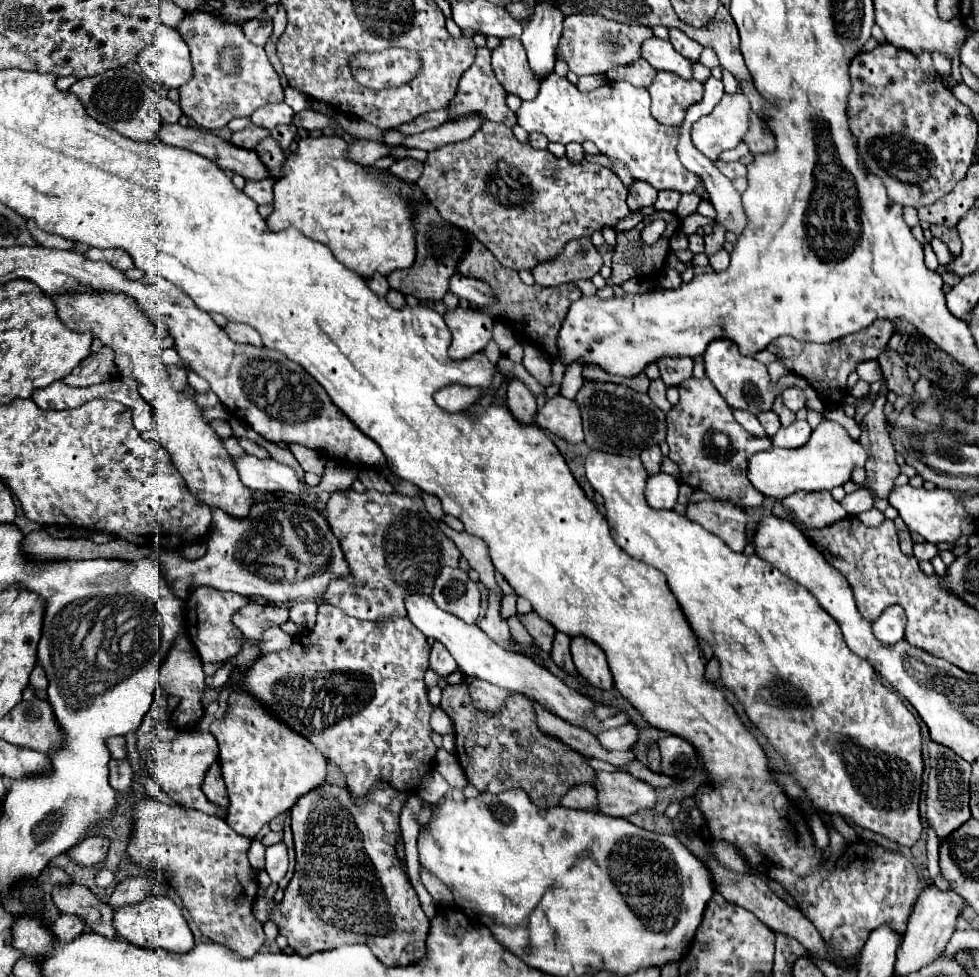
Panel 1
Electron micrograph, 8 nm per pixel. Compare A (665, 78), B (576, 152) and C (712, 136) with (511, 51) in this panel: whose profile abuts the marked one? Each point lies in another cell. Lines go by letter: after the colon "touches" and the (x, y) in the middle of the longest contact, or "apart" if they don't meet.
A: apart
B: apart
C: apart

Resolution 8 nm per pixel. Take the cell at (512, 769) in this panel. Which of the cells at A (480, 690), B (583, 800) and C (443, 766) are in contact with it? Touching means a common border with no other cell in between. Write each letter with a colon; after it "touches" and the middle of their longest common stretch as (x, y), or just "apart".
A: touches (480, 709)
B: touches (573, 786)
C: touches (461, 767)

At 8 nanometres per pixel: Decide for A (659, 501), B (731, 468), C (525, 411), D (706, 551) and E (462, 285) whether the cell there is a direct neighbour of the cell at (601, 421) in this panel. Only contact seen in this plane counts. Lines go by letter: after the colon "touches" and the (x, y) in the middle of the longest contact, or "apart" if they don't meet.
A: apart
B: touches (666, 427)
C: apart
D: touches (614, 453)
E: apart

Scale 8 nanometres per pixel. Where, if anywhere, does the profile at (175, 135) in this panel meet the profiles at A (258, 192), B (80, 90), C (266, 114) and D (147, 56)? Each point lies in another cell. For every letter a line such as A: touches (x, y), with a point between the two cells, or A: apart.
A: touches (257, 179)
B: touches (158, 130)
C: apart
D: apart

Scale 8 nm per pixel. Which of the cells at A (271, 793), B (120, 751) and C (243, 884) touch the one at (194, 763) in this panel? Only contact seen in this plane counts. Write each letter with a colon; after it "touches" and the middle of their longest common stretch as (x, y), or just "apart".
A: touches (216, 742)
B: apart
C: touches (203, 811)

